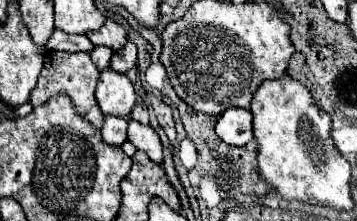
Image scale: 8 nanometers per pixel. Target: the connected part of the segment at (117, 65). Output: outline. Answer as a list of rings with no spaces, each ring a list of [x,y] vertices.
[[[128,39],[128,43],[120,49],[120,51],[114,51],[112,55],[112,63],[110,67],[114,71],[120,71],[120,73],[126,73],[130,67],[136,65],[136,45]]]

